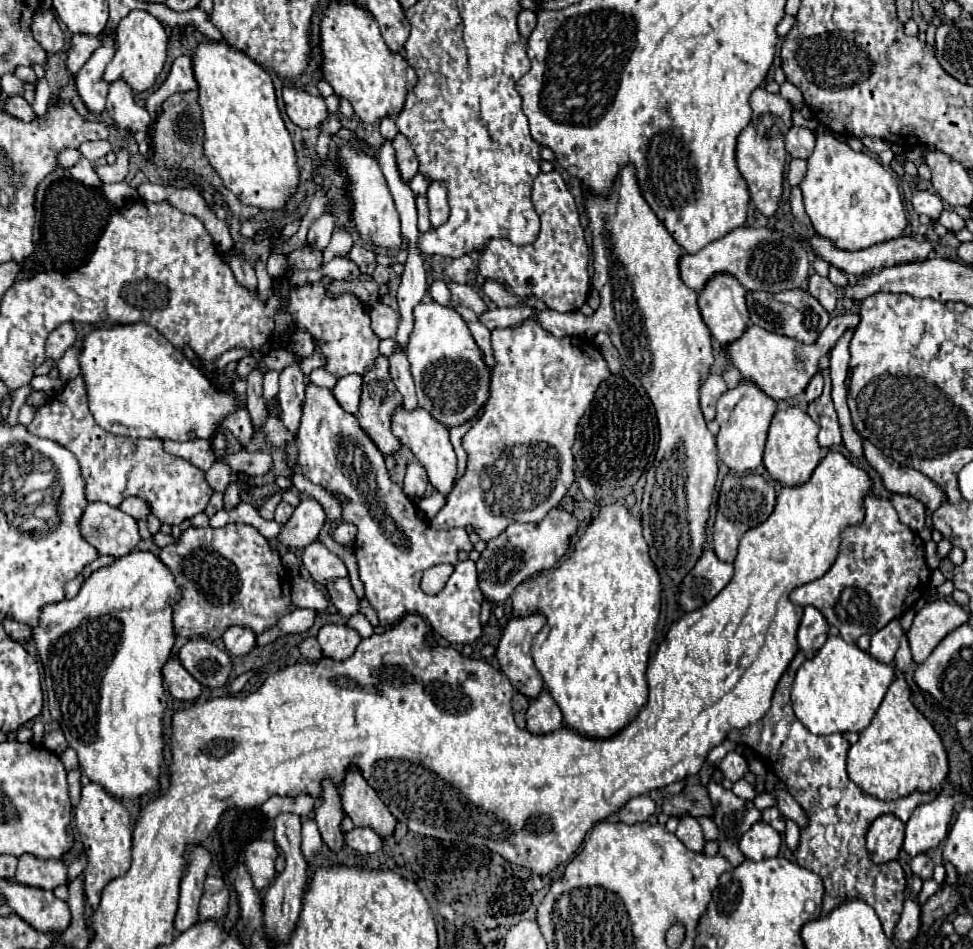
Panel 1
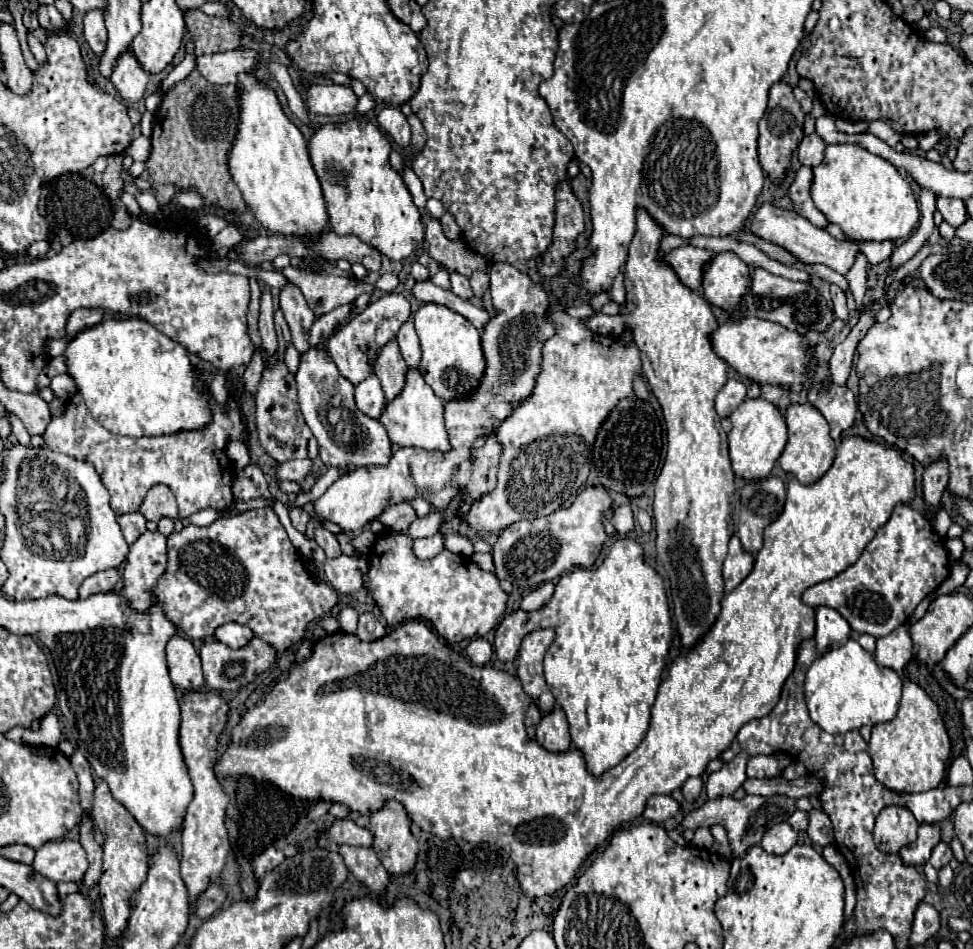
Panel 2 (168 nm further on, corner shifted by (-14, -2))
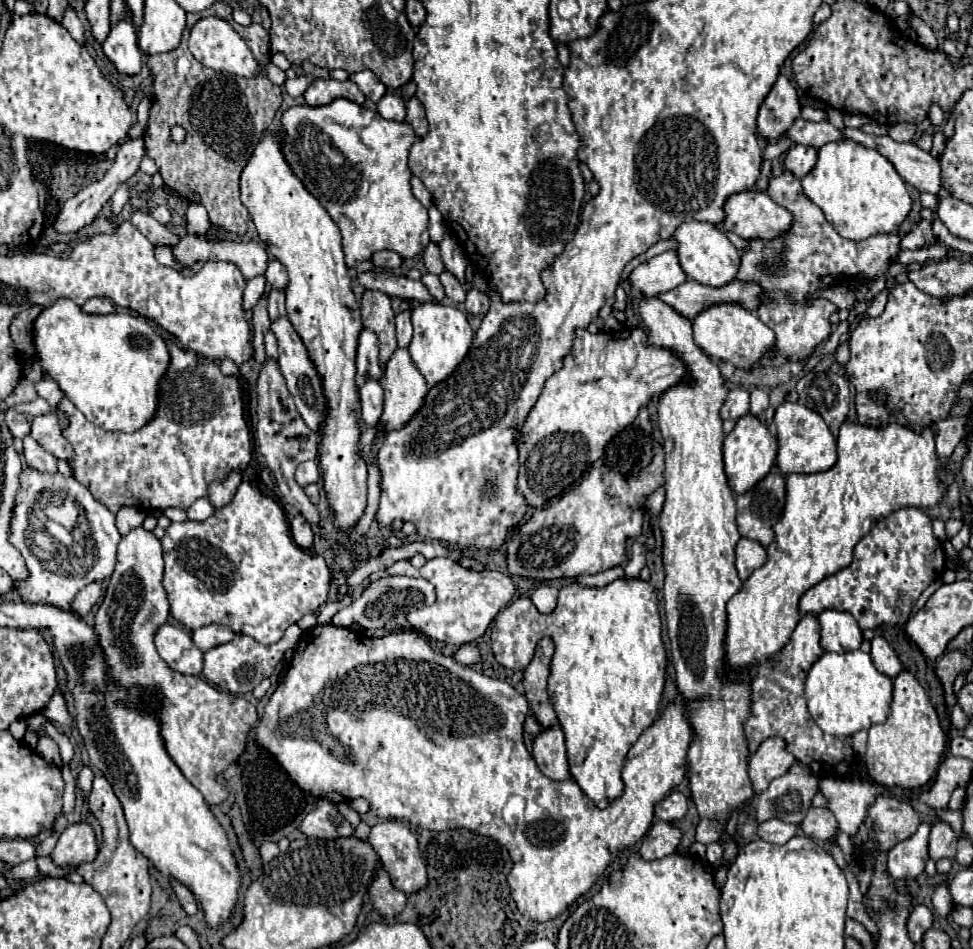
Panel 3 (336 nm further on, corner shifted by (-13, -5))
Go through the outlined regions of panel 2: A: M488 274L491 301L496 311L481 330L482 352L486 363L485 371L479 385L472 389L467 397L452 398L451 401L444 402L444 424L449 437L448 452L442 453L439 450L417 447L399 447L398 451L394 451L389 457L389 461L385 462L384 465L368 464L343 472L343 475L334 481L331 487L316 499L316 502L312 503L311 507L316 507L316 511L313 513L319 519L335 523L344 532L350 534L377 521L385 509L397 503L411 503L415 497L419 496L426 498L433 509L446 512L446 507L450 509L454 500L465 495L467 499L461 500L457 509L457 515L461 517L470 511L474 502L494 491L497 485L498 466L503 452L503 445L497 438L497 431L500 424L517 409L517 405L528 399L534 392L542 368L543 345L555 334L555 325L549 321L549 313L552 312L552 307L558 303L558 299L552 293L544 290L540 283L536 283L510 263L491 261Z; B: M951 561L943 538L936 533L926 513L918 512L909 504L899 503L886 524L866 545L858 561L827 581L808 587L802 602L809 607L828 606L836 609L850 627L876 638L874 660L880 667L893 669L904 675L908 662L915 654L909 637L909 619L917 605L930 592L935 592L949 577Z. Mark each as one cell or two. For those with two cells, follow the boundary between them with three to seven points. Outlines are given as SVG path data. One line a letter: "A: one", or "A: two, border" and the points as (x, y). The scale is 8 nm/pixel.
A: one
B: two, border (908, 622), (900, 624), (884, 636), (876, 638)

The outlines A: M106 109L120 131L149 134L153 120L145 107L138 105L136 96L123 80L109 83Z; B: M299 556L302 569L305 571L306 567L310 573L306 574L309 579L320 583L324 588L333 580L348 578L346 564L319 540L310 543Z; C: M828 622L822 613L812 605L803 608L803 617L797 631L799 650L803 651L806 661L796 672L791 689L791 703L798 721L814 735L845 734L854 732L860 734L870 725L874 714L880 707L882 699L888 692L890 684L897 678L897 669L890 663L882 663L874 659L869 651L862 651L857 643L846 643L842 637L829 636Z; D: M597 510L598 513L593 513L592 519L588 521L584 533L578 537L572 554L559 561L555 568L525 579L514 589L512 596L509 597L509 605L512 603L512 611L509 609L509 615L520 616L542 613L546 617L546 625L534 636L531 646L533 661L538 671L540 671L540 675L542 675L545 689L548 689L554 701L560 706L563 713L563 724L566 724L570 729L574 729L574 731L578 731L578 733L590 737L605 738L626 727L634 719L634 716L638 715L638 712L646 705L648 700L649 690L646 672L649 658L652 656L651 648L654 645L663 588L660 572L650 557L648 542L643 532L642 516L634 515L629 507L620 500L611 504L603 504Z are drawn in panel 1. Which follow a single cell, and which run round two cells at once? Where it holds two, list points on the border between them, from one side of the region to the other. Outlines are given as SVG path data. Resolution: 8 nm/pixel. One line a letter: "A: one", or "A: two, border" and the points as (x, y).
A: one
B: one
C: two, border (829, 636), (825, 639), (822, 646), (810, 658), (806, 659)
D: one

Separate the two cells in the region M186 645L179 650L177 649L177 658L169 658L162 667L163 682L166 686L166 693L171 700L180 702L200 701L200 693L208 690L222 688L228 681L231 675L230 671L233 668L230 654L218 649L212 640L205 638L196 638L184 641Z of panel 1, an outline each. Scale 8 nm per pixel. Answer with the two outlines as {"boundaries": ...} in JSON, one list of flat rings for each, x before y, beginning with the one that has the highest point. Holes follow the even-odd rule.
{"boundaries":[[[196,638,184,641,186,645,177,649,180,664,205,690,222,688,233,668,230,654,218,649,212,640]],[[171,657,166,661,162,677,171,700,195,703,202,699,200,693,205,693,203,686,182,667,179,658]]]}

